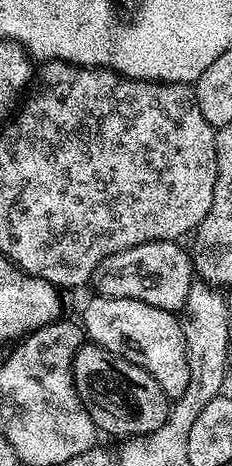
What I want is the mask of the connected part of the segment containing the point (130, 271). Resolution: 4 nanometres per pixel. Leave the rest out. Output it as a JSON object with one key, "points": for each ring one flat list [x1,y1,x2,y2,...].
{"points":[[158,240,110,256,103,261,98,273,98,291,108,298,140,300,166,312,182,313,187,307,189,290,196,283,197,271,192,253,188,249,186,252,181,245,170,240]]}

